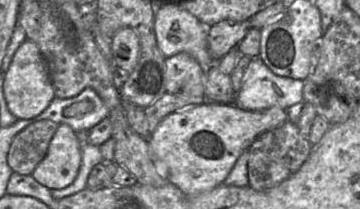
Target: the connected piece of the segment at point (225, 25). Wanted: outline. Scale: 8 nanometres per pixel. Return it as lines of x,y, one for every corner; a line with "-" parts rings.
222,20
211,26
208,34
208,51
213,62
219,61
228,51
237,47
250,28
249,20

